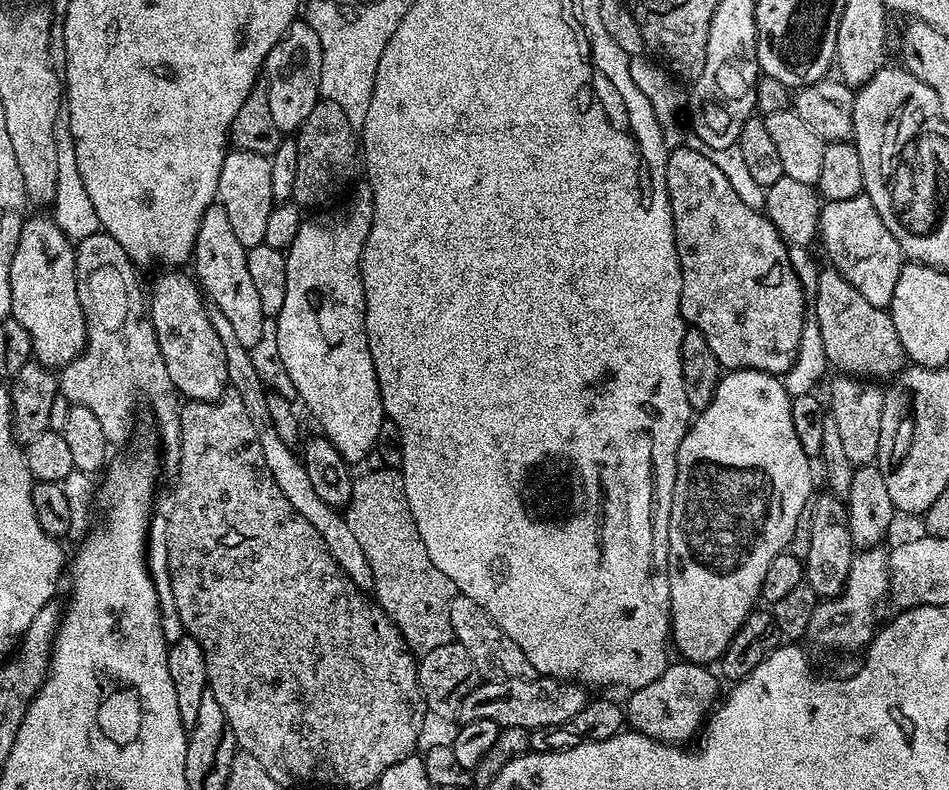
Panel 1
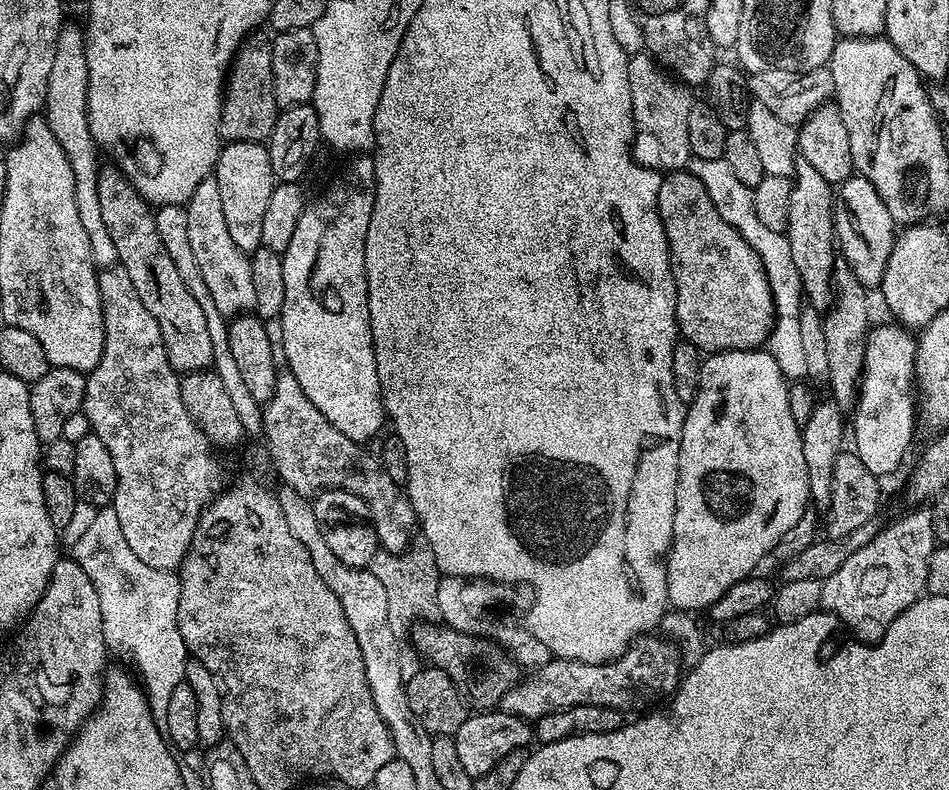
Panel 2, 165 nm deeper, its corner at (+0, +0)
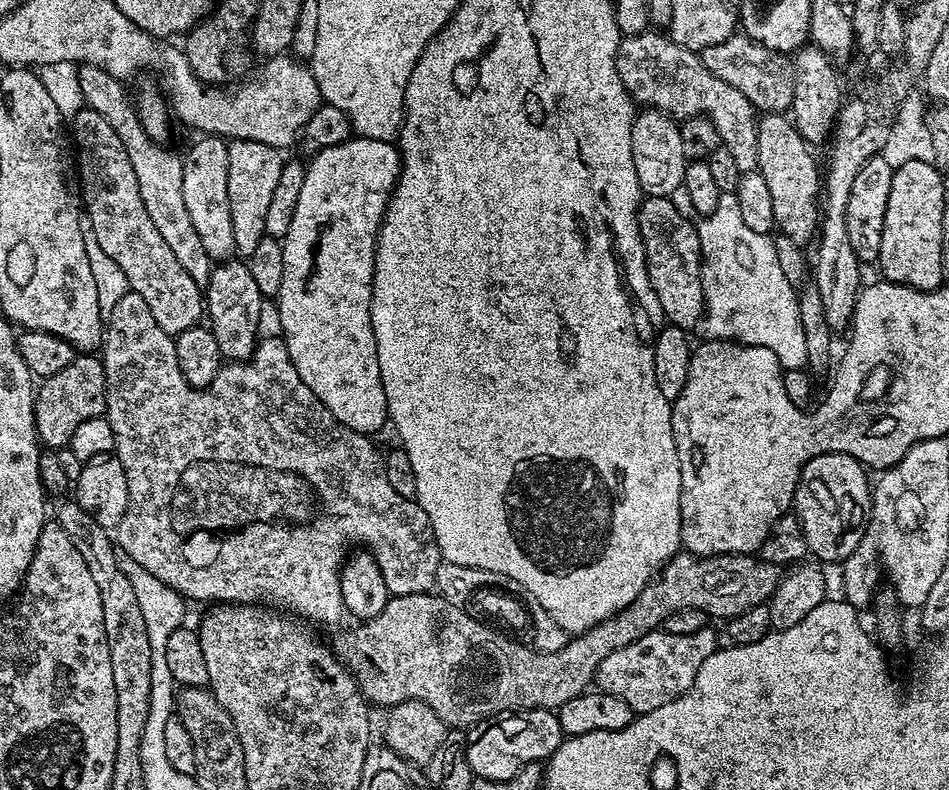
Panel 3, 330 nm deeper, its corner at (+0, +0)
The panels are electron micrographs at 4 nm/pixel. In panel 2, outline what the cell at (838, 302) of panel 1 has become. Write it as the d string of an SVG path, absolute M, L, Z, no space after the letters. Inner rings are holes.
M797 159L791 182L790 222L786 233L790 258L794 258L794 267L798 269L803 297L824 314L834 299L834 269L838 263L834 188L822 178L822 174L818 174L818 170L814 170L814 166L810 166L810 162L801 159Z

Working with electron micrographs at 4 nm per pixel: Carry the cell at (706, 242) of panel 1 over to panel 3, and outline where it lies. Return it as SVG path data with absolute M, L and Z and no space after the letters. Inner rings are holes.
M650 196L641 199L640 211L637 212L640 237L646 258L646 270L652 283L654 294L658 294L658 302L663 319L668 324L676 324L682 329L692 330L704 315L704 291L700 282L700 233L695 223L691 224L680 213L675 199L666 196Z

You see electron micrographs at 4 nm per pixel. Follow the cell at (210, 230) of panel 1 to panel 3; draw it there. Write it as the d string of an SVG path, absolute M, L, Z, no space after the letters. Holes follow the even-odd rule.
M205 134L198 139L201 140L194 141L188 153L182 156L182 195L206 254L210 254L213 262L223 262L236 252L234 222L230 222L230 194L226 187L230 175L228 140L223 136Z

